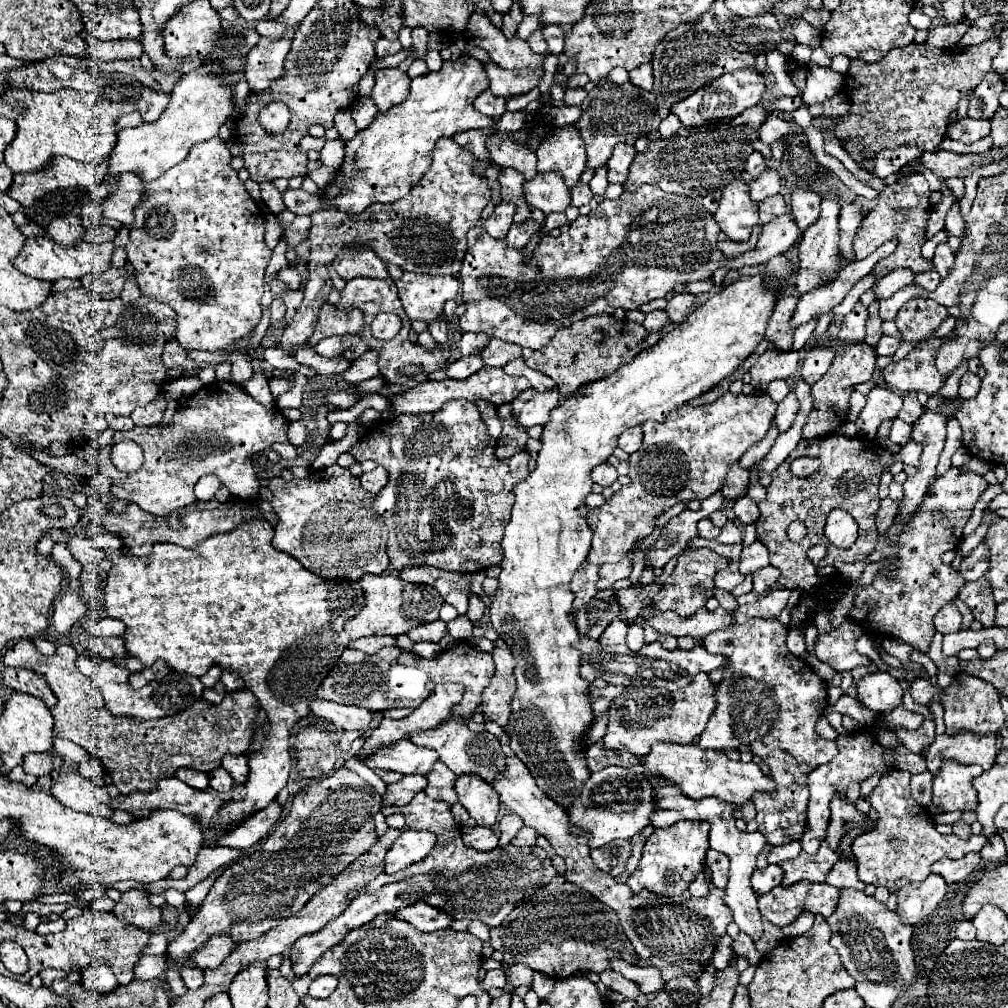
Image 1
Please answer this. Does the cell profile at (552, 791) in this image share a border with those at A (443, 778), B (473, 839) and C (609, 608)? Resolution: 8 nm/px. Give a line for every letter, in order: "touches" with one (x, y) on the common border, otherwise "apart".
A: apart
B: apart
C: touches (576, 627)

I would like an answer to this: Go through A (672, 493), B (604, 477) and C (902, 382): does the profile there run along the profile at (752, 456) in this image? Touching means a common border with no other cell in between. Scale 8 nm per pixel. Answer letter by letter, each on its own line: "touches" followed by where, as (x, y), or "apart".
A: touches (758, 442)
B: apart
C: apart

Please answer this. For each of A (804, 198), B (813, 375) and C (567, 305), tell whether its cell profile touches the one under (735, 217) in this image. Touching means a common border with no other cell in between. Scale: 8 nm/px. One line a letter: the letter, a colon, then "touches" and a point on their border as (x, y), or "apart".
A: apart
B: apart
C: touches (716, 221)

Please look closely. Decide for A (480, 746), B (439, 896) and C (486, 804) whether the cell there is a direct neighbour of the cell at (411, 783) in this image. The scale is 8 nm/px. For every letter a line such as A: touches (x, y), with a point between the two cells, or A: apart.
A: apart
B: touches (411, 799)
C: apart

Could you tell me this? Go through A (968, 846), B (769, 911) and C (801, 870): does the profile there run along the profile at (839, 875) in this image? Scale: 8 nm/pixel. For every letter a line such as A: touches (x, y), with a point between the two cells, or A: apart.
A: touches (858, 874)
B: touches (831, 885)
C: touches (831, 868)

